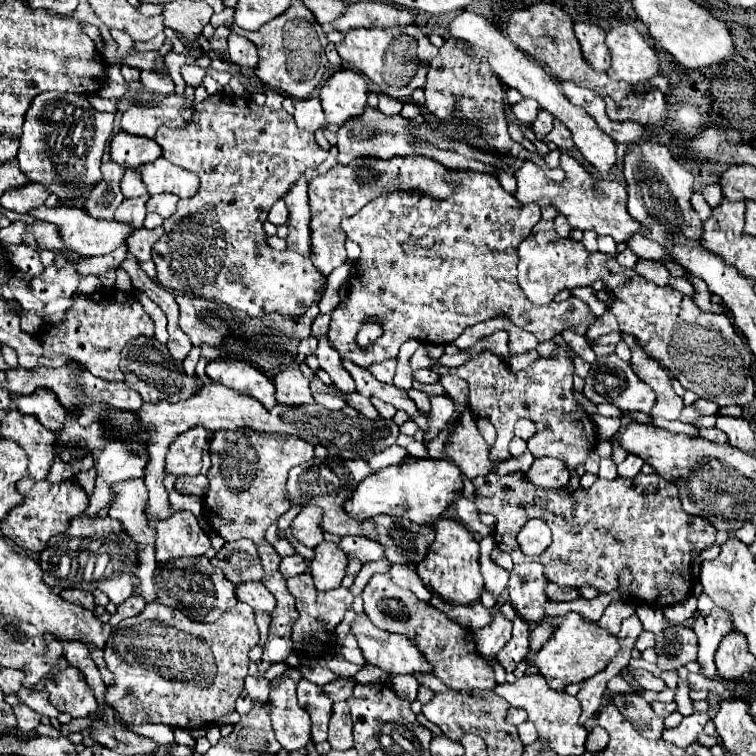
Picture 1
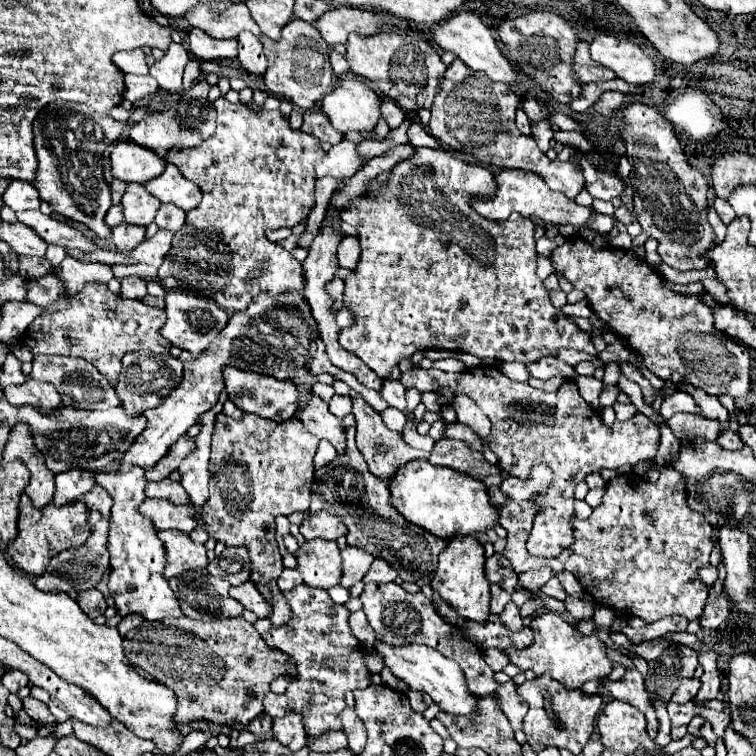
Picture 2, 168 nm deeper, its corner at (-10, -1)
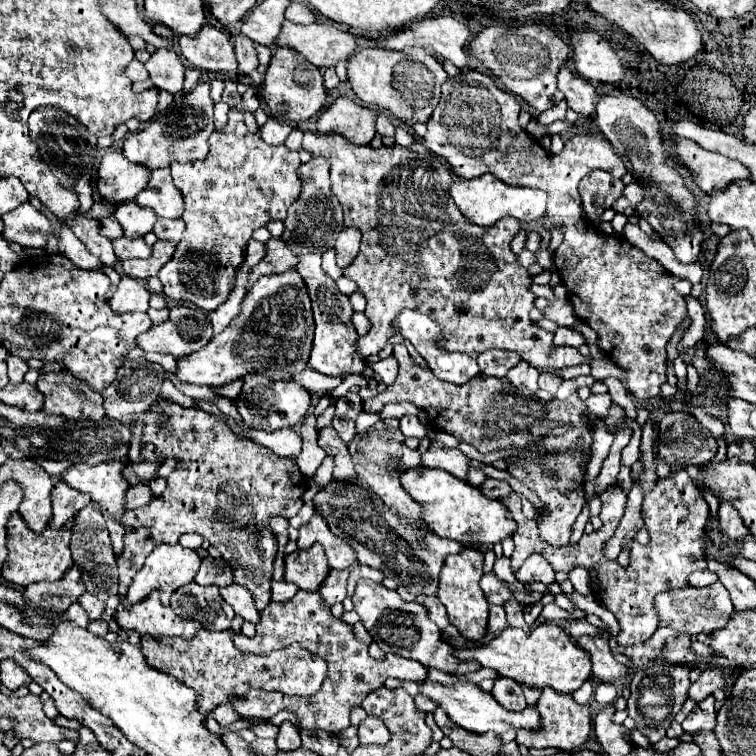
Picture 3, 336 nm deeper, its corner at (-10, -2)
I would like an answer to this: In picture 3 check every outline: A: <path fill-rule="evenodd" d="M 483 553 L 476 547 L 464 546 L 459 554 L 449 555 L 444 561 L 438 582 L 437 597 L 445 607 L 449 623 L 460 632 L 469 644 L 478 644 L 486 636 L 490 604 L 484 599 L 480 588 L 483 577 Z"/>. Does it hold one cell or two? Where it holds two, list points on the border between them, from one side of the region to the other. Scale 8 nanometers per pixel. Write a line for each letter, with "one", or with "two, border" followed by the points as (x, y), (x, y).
A: one

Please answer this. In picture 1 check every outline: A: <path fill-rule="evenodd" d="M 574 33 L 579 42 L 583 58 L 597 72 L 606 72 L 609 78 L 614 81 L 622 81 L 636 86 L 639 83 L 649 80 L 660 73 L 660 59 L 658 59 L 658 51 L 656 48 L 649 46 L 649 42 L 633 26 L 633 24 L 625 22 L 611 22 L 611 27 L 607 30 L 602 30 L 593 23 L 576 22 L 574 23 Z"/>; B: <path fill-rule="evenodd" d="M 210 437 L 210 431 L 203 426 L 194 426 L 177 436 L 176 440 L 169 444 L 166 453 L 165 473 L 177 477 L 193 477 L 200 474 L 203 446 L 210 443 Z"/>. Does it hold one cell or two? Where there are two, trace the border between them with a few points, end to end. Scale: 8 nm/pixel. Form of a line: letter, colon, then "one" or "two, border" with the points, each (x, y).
A: two, border (606, 33), (604, 43), (609, 54), (609, 65), (606, 71)
B: one

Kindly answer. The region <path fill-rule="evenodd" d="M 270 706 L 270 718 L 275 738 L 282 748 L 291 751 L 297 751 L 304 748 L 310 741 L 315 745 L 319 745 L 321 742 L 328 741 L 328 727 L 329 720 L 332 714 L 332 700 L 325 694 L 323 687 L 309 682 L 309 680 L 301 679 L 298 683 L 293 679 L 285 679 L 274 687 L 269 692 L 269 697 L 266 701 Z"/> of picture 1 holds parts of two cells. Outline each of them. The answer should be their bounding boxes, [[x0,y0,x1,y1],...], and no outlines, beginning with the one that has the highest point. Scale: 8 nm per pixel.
[[267,679,311,751],[296,679,332,745]]

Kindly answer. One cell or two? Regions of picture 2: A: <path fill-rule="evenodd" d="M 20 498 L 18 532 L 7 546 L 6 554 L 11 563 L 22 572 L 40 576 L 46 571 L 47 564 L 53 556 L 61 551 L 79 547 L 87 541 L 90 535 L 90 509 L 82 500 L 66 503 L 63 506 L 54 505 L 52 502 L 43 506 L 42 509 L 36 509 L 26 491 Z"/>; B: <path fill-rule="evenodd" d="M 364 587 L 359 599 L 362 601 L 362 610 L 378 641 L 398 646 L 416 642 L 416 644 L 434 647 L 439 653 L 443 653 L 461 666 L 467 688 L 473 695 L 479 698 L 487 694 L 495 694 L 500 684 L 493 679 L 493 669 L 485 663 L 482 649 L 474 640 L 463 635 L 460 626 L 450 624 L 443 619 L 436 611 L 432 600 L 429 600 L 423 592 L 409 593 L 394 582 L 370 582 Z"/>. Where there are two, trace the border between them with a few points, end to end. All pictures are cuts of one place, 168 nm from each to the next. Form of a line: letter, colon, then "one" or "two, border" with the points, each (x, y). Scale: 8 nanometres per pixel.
A: one
B: one

